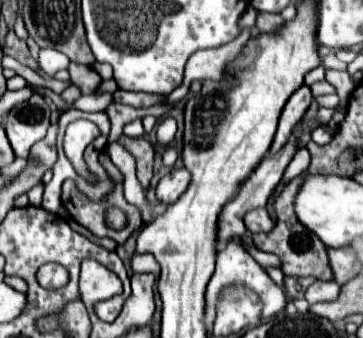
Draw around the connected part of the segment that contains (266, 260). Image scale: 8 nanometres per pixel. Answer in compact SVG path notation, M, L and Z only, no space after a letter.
M234 238L233 240L239 241L241 244L243 244L243 246L245 246L245 249L264 268L267 268L267 267L270 267L270 266L273 266L273 267L276 267L276 268L279 268L279 269L281 268L281 260L277 255L258 250L254 246L243 242L241 239Z

